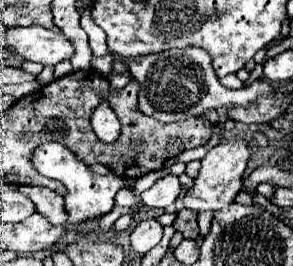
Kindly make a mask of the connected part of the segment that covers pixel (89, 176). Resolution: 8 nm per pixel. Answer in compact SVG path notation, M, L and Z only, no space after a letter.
M43 143L41 147L37 147L37 151L33 153L33 165L35 165L35 169L41 175L57 179L57 181L61 181L67 187L65 211L69 215L67 221L71 225L79 225L81 221L107 215L113 209L113 205L115 205L115 201L113 201L115 193L123 187L123 179L121 177L117 177L115 173L107 173L105 177L93 173L63 143Z

